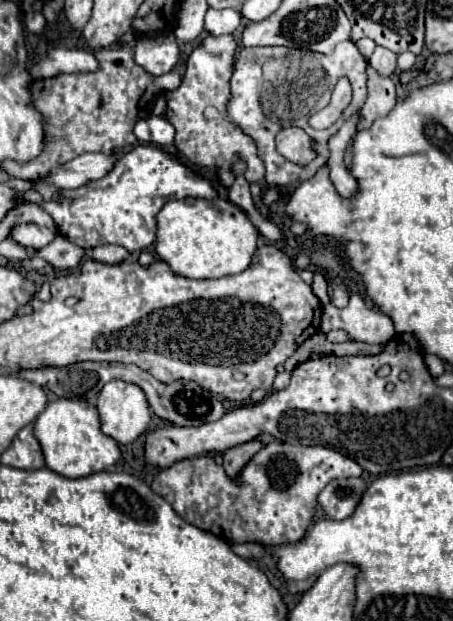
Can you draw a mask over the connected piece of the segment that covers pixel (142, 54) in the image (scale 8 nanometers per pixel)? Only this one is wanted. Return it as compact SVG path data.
M162 32L158 36L138 36L134 60L150 76L162 76L172 70L178 62L180 50L172 32Z

